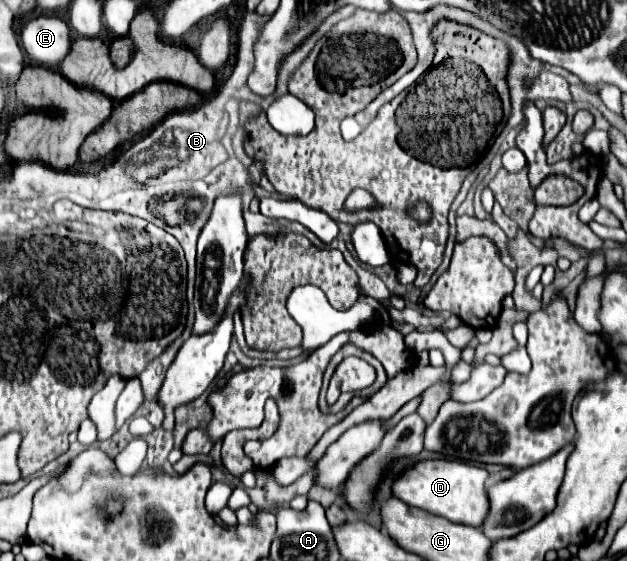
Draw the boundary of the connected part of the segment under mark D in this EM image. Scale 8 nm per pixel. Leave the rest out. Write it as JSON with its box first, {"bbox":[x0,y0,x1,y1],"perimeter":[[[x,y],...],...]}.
{"bbox":[393,460,491,528],"perimeter":[[[425,460],[405,470],[399,480],[393,482],[393,494],[409,506],[427,510],[457,524],[481,528],[491,508],[487,496],[487,478],[489,472],[473,464],[457,460]]]}

